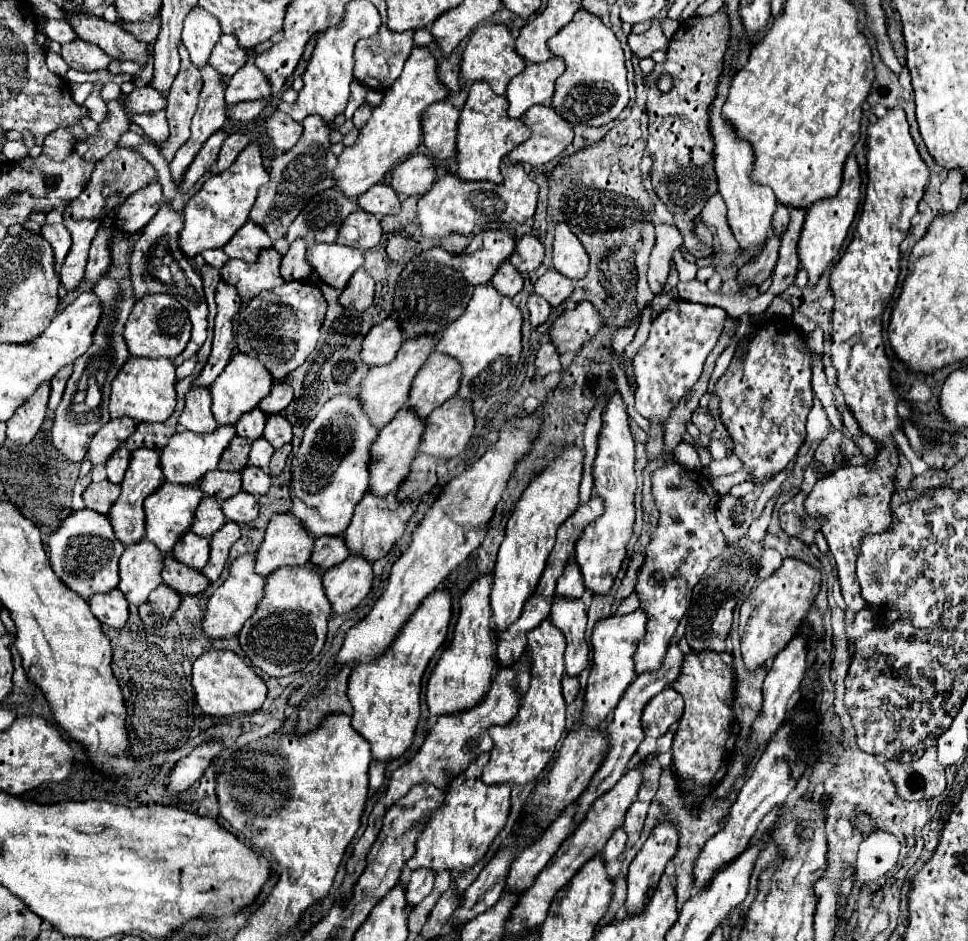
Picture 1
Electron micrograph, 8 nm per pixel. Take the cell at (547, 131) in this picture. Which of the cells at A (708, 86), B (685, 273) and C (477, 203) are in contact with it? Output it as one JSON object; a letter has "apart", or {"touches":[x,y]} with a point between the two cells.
{"A":"apart","B":"apart","C":{"touches":[514,162]}}

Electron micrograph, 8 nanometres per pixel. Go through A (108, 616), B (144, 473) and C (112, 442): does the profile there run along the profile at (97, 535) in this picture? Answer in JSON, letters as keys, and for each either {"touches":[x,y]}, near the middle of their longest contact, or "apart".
{"A":{"touches":[102,592]},"B":{"touches":[114,532]},"C":"apart"}

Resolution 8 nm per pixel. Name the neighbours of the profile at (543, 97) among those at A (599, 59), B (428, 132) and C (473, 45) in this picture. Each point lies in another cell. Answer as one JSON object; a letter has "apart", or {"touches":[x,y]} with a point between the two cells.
{"A":{"touches":[558,76]},"B":"apart","C":{"touches":[513,77]}}

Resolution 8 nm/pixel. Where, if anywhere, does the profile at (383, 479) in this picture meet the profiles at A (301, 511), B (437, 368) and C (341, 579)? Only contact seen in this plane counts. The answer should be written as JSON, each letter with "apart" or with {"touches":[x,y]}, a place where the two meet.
{"A":{"touches":[369,460]},"B":{"touches":[414,411]},"C":"apart"}

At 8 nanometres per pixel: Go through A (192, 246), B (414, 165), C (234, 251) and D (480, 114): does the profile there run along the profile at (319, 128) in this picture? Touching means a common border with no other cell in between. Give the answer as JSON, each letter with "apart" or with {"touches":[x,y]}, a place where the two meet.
{"A":{"touches":[257,195]},"B":"apart","C":{"touches":[261,228]},"D":"apart"}

